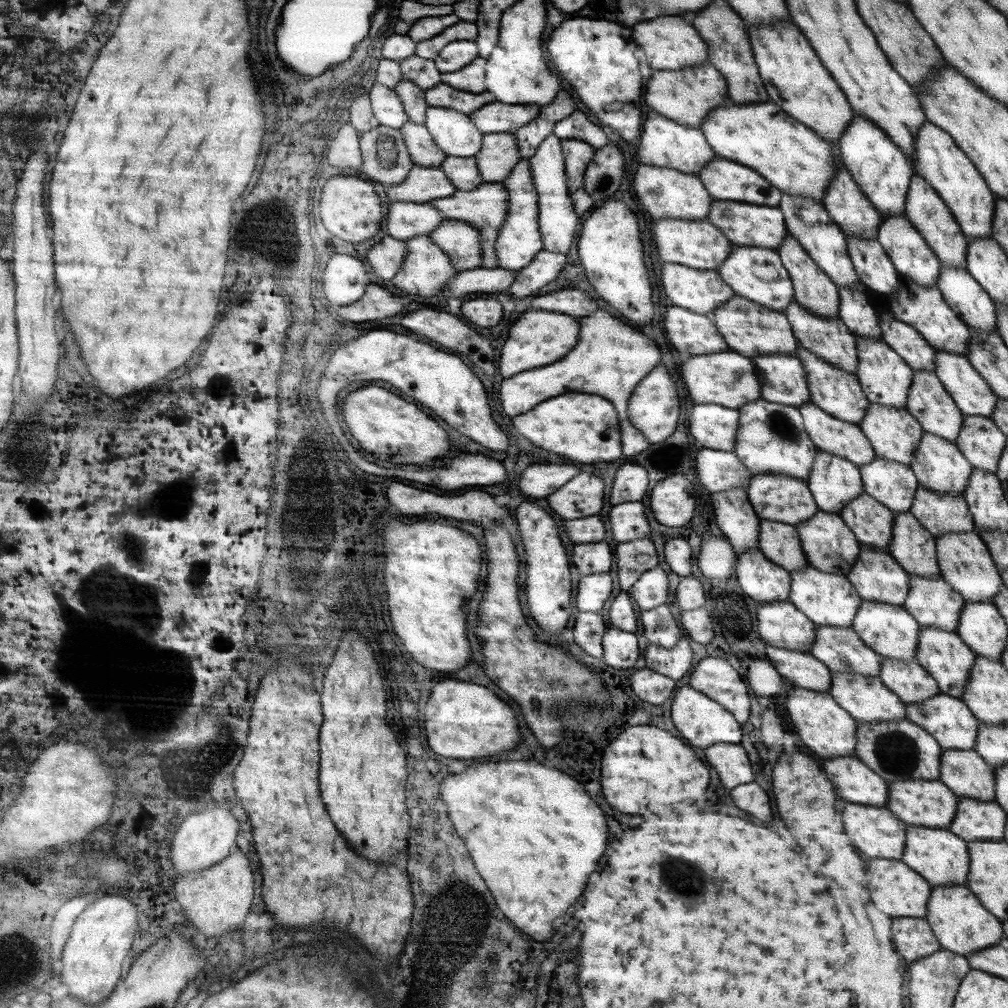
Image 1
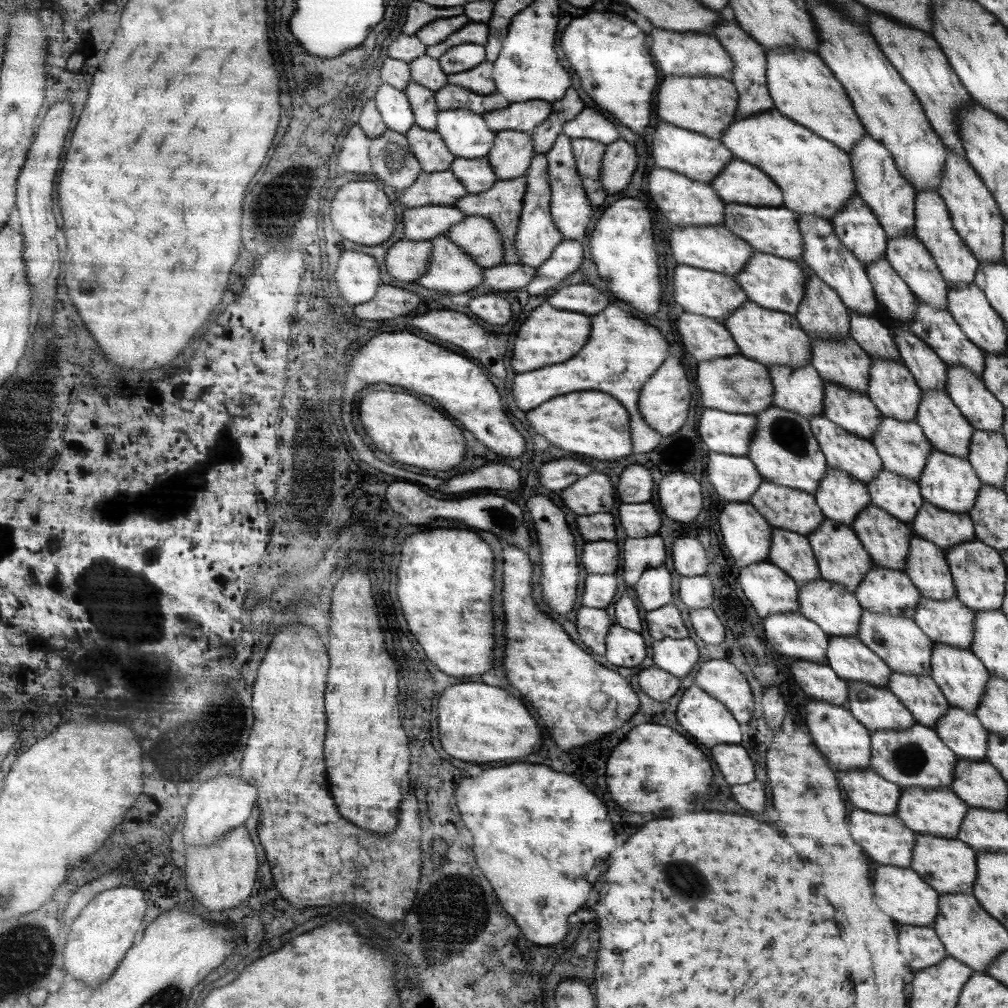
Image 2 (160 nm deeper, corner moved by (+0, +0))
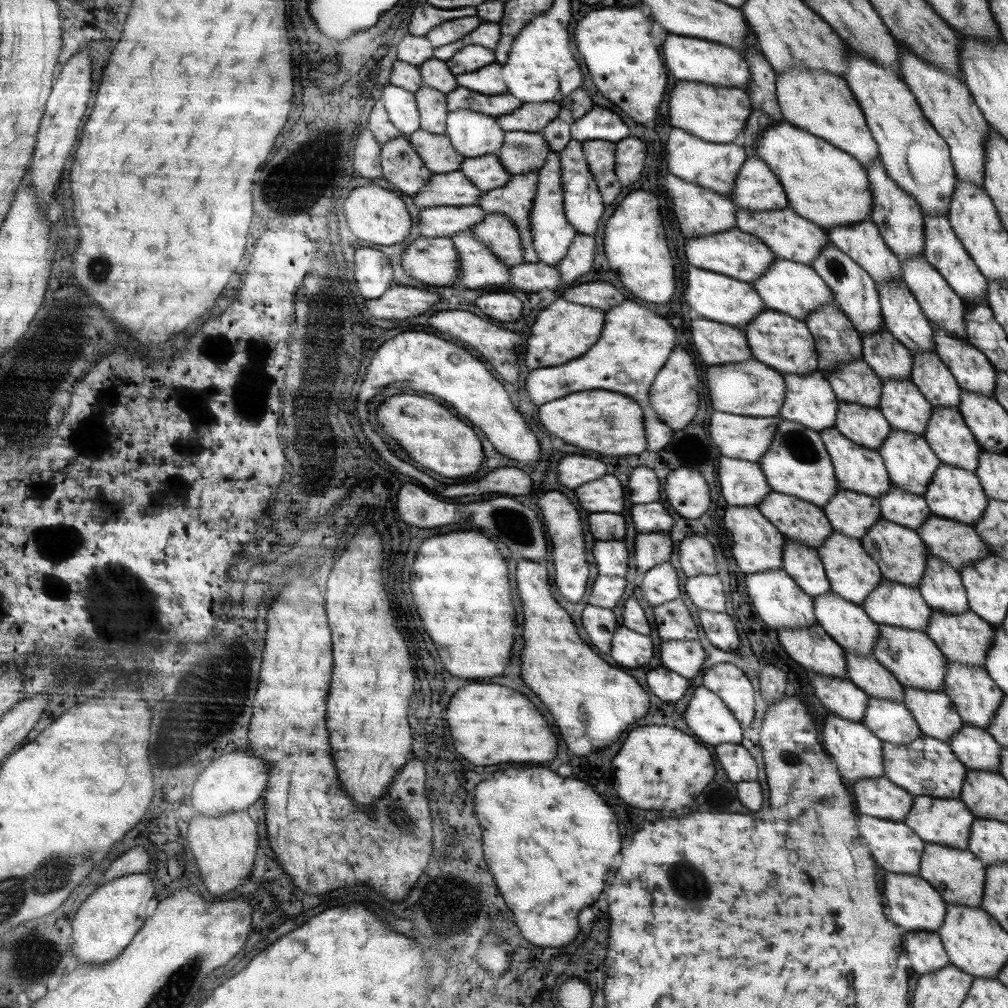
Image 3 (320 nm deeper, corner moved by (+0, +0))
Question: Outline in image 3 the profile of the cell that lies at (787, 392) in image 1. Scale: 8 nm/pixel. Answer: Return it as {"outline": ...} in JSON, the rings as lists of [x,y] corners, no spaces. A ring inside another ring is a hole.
{"outline":[[[818,370],[811,372],[807,375],[797,375],[797,374],[785,374],[785,384],[787,386],[786,390],[789,392],[789,396],[785,396],[785,404],[783,408],[780,409],[780,418],[785,418],[787,421],[795,422],[805,426],[807,429],[812,429],[813,431],[820,433],[825,429],[829,429],[836,424],[836,413],[837,413],[837,401],[835,394],[832,392],[832,387],[828,383],[827,377]]]}

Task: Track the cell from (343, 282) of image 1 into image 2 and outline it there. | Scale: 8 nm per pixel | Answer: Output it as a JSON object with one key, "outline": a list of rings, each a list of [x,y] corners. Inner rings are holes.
{"outline":[[[353,250],[341,256],[341,264],[337,264],[337,288],[347,304],[369,302],[380,284],[379,266],[373,257]]]}

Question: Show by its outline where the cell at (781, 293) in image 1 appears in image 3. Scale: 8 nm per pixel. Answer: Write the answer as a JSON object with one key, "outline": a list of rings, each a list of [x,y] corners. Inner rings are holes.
{"outline":[[[774,259],[765,274],[751,282],[751,285],[761,296],[765,308],[785,313],[800,321],[805,321],[826,302],[835,301],[834,294],[825,280],[810,265],[799,264],[797,261]]]}

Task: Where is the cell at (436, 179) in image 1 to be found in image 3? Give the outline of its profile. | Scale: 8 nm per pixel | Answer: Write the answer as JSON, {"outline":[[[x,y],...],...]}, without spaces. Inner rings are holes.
{"outline":[[[461,171],[432,174],[429,182],[413,196],[418,208],[434,206],[473,206],[483,192],[462,174]]]}

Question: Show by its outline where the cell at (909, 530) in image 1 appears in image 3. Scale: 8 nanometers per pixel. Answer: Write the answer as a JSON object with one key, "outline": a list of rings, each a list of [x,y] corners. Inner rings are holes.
{"outline":[[[932,554],[926,558],[925,575],[918,589],[932,612],[963,614],[970,610],[967,592],[958,570]]]}

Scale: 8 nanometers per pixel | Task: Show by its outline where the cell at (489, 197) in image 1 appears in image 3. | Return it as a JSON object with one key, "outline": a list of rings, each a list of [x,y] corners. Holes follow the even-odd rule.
{"outline":[[[537,173],[512,175],[512,178],[504,186],[491,191],[484,191],[477,204],[487,215],[501,214],[501,216],[511,219],[519,231],[525,263],[540,261],[533,248],[529,217],[534,198],[536,198],[537,184]]]}

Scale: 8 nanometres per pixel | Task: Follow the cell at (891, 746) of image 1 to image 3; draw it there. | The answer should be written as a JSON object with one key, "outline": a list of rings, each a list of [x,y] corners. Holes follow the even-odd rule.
{"outline":[[[923,733],[909,744],[882,743],[884,777],[913,796],[960,798],[967,768],[955,755],[947,742],[935,740]]]}

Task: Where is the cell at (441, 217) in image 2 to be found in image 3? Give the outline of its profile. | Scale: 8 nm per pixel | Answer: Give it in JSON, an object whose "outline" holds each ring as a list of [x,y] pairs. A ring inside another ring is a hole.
{"outline":[[[478,205],[421,208],[418,212],[420,236],[450,238],[458,232],[469,231],[486,215]]]}

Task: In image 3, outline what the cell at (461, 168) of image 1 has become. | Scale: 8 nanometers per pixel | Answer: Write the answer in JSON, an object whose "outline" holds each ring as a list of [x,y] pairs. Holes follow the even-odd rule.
{"outline":[[[496,154],[465,158],[459,171],[481,192],[502,187],[512,178]]]}

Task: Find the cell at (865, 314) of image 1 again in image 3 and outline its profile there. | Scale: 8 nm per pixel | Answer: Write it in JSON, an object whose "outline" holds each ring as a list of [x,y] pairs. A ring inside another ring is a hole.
{"outline":[[[887,329],[862,334],[863,360],[883,380],[908,380],[914,366],[912,353]]]}

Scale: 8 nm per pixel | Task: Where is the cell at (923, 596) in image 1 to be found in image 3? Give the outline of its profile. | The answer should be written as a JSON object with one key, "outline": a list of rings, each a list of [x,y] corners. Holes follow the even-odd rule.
{"outline":[[[966,610],[963,614],[932,612],[926,631],[926,635],[937,644],[937,648],[950,662],[984,668],[986,653],[994,642],[995,630],[988,621],[977,616],[972,610]]]}

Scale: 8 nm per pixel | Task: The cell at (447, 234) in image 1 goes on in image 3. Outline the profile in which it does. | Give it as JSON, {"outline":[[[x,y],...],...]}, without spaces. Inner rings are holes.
{"outline":[[[488,214],[470,228],[472,234],[497,255],[507,268],[524,262],[519,231],[509,217]]]}

